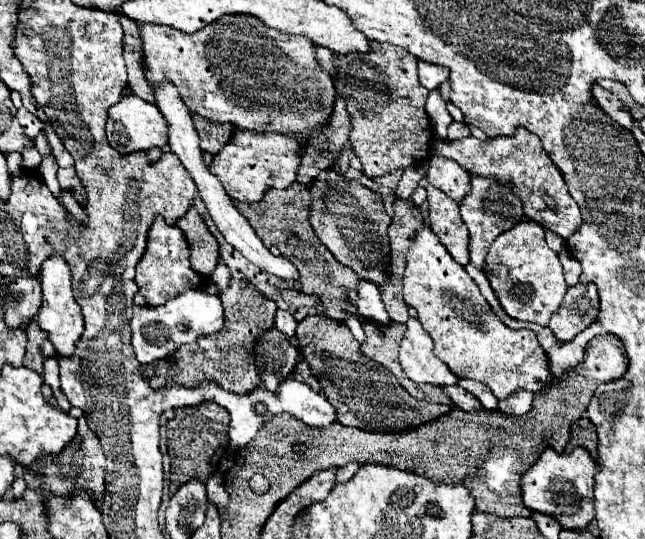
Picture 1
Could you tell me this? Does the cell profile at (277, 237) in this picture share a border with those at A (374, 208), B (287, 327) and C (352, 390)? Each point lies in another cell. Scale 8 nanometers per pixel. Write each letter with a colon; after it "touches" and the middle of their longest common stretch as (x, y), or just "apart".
A: touches (325, 244)
B: apart
C: touches (333, 318)

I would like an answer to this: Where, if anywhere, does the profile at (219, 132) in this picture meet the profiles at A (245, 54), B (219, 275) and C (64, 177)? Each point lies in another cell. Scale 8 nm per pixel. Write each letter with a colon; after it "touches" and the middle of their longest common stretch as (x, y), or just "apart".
A: touches (213, 123)
B: apart
C: apart

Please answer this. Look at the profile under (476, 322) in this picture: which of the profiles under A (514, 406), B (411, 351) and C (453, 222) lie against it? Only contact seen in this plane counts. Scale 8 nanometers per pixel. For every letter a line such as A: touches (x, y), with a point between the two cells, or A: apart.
A: touches (517, 389)
B: touches (433, 349)
C: touches (443, 244)

